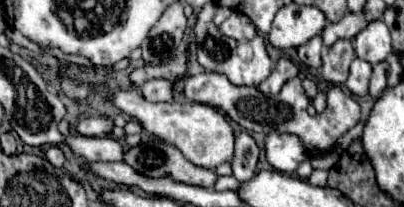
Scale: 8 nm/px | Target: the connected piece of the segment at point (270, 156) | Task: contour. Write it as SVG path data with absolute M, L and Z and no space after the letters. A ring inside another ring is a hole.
M271 131L265 139L265 151L267 161L283 173L295 173L297 167L307 159L307 149L303 141L291 133Z

